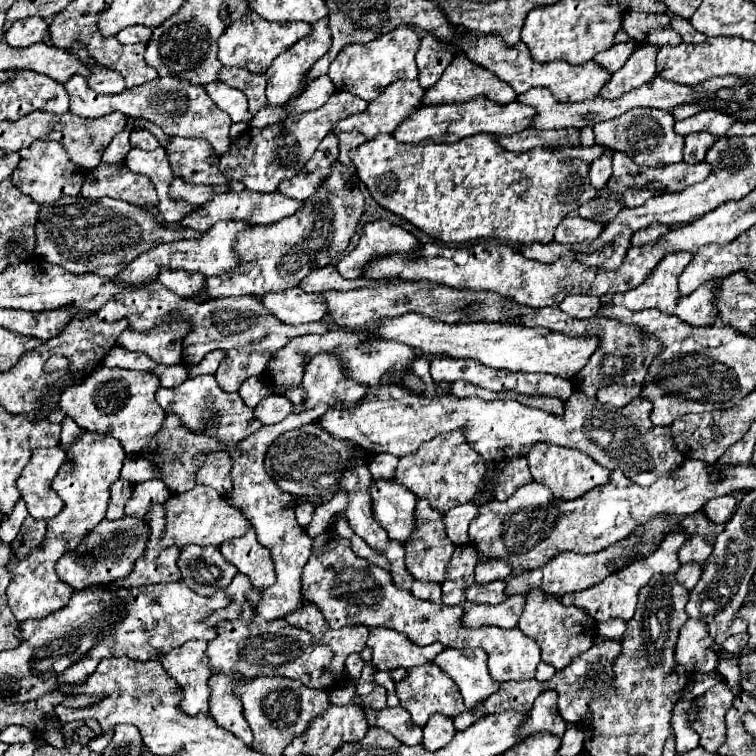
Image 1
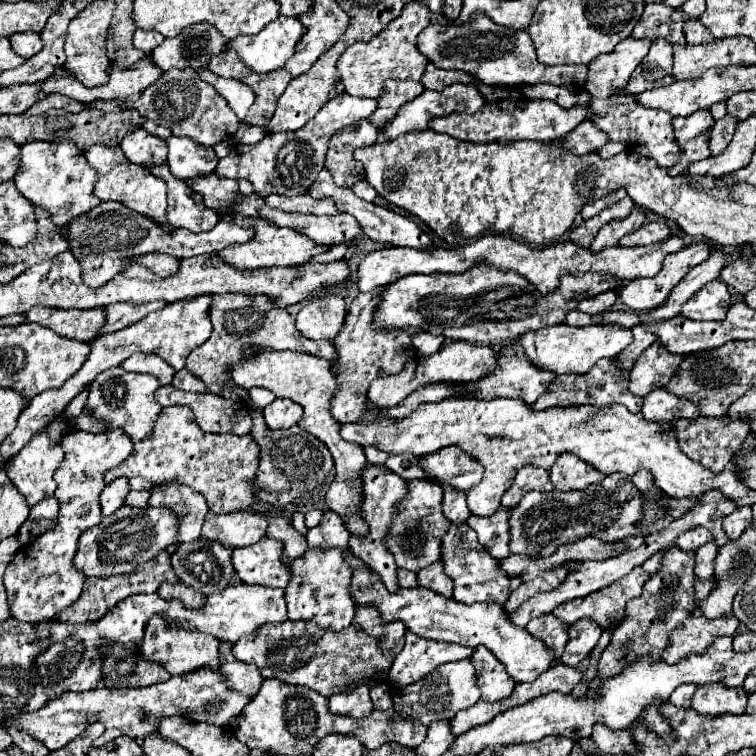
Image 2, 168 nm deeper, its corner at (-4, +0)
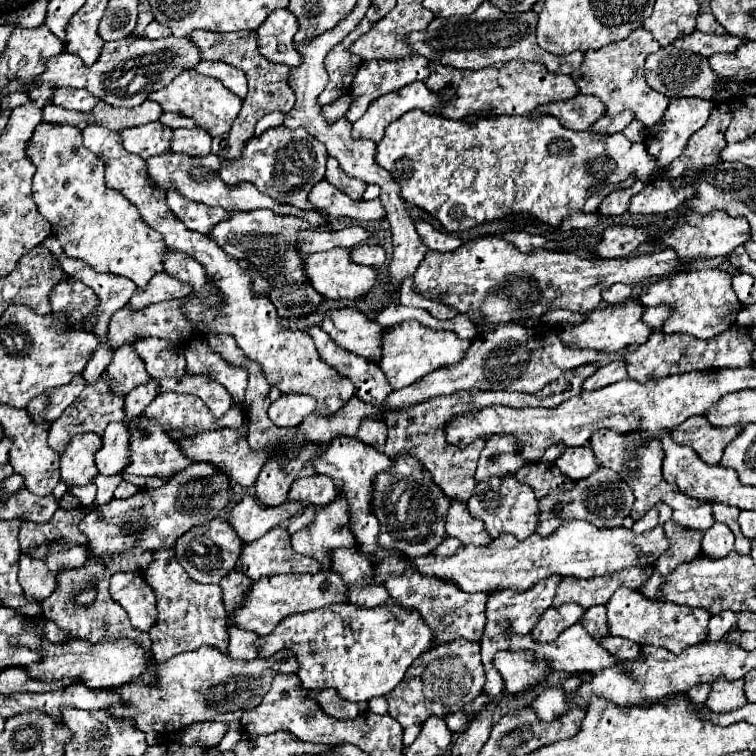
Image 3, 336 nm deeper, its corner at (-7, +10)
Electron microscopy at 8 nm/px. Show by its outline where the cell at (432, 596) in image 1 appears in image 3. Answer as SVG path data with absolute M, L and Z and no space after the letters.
M446 537L446 539L434 549L432 555L438 555L438 557L450 557L450 555L454 555L454 553L458 551L460 545L462 545L462 543L460 543L458 539L450 539L450 537Z

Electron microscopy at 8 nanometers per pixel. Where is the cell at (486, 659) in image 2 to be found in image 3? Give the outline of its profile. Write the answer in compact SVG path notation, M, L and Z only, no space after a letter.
M524 651L496 653L494 667L502 675L504 689L508 693L518 693L522 689L528 689L552 671L544 661L536 661L534 653L524 653Z

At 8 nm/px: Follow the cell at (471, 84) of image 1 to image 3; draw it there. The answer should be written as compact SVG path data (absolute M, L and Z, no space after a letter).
M418 81L418 83L414 83L414 85L406 85L406 87L402 87L402 89L394 91L394 93L386 93L386 95L378 97L378 99L366 109L366 113L352 125L352 135L358 137L358 139L370 139L370 141L378 143L378 141L382 139L384 127L388 127L392 121L400 119L404 113L408 113L408 111L412 111L412 109L422 109L422 111L426 111L426 113L430 113L430 115L440 115L440 113L442 113L442 103L440 103L442 97L448 101L450 97L454 97L454 89L446 87L444 91L434 93L434 91L430 91L422 81Z

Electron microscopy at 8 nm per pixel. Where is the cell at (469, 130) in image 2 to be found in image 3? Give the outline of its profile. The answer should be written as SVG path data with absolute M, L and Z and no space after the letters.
M578 93L578 97L572 97L570 101L538 105L538 109L534 109L534 113L530 115L552 115L556 119L562 119L566 129L586 131L598 117L602 117L604 109L606 107L602 101L598 101L598 97Z

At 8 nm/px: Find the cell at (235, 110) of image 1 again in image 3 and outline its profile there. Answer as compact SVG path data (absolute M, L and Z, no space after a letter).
M202 61L202 63L196 65L196 71L202 73L202 75L220 79L224 83L224 87L228 87L240 99L244 99L246 93L248 93L246 75L240 69L236 69L236 67L228 65L228 63L222 63L222 61Z

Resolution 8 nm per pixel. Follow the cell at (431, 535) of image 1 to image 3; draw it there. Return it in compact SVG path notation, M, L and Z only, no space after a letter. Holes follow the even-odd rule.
M410 454L396 457L392 469L374 479L372 507L380 521L378 543L384 549L396 549L414 559L432 553L432 549L446 537L444 519L450 507L450 499L438 489L430 473L426 473L426 469ZM398 459L402 461L398 463Z

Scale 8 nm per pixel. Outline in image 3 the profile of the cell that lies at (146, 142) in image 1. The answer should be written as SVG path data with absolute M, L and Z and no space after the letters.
M154 121L150 125L140 125L140 127L128 127L120 131L124 147L130 153L140 155L142 159L162 155L170 151L170 137L172 129L162 125L160 121Z

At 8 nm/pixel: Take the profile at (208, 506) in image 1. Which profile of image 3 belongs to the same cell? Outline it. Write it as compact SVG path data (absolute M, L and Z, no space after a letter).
M244 497L232 509L228 509L228 525L236 531L242 543L260 539L268 529L290 519L304 509L302 503L286 501L278 507L260 507L252 497Z

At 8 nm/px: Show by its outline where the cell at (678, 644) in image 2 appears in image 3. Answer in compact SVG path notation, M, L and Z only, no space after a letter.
M618 589L608 605L606 605L606 619L608 619L608 629L612 635L630 639L640 645L656 645L656 647L666 647L672 653L682 653L684 647L702 643L706 639L706 629L710 621L710 613L706 609L692 609L686 605L676 605L676 603L664 603L664 601L650 601L648 597L642 597L640 591L632 589Z

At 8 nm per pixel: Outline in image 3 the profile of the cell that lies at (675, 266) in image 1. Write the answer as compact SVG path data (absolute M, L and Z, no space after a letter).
M712 211L710 215L688 215L684 223L678 223L668 231L668 247L672 247L682 263L690 263L706 257L728 255L738 245L744 245L750 239L750 227L742 217L728 217L724 211Z

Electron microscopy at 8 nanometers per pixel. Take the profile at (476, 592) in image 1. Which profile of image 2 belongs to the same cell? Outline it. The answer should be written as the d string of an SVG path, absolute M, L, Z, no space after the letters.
M451 523L451 527L447 529L443 537L443 551L441 551L443 561L447 567L447 573L455 579L453 597L459 603L475 603L475 601L493 599L503 605L509 597L509 579L499 567L499 561L493 559L481 543L467 543L466 540L478 541L475 531L467 527L467 523Z

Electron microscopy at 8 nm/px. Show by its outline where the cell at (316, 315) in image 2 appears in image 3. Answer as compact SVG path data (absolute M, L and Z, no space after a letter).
M356 307L330 309L324 315L320 329L324 329L340 347L362 355L368 361L378 363L382 357L382 349L378 349L380 325L368 319Z

